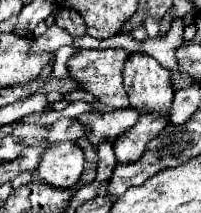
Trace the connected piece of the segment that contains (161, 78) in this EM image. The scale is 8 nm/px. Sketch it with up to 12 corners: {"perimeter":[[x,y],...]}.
{"perimeter":[[146,52],[124,66],[124,88],[140,114],[166,114],[170,72]]}

